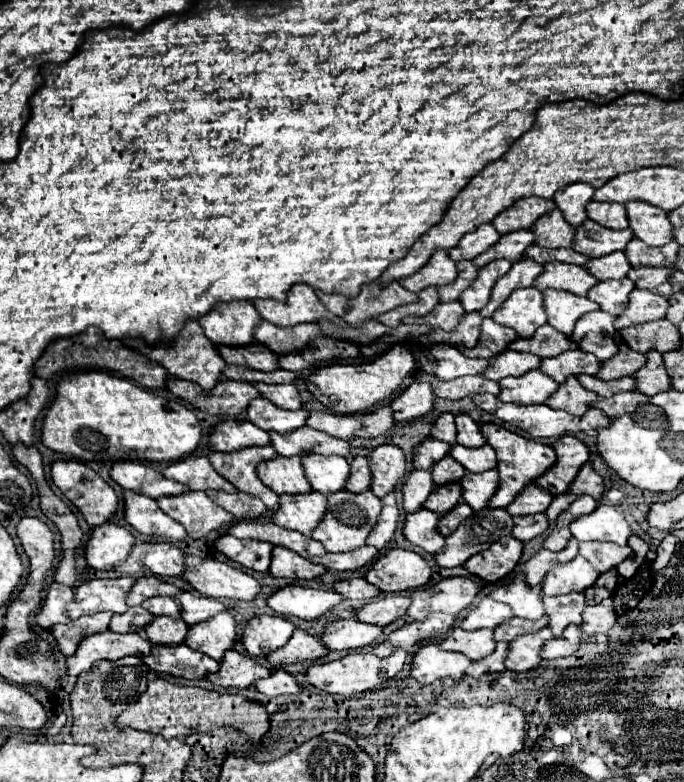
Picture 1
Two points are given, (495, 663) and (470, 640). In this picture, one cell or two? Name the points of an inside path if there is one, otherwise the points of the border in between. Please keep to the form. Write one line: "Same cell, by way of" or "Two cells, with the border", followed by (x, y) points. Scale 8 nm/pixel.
Two cells, with the border (473, 662), (480, 661), (480, 659), (485, 659), (486, 657), (489, 657), (492, 653), (494, 653), (494, 651), (496, 650), (497, 642)

